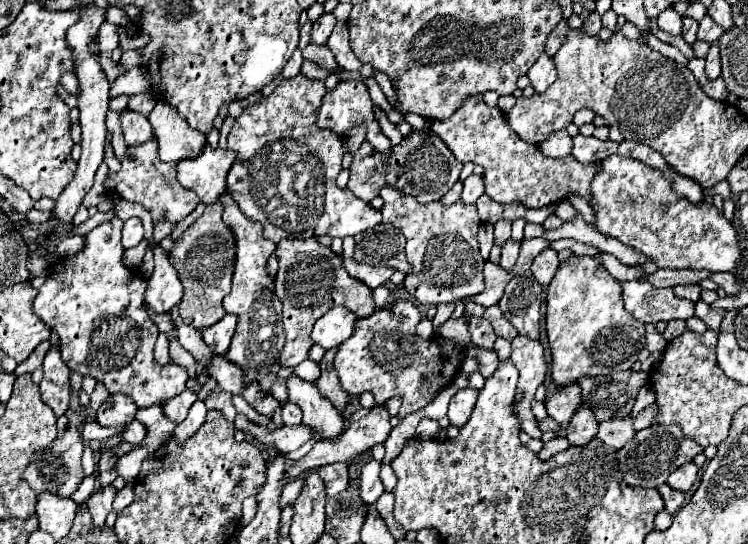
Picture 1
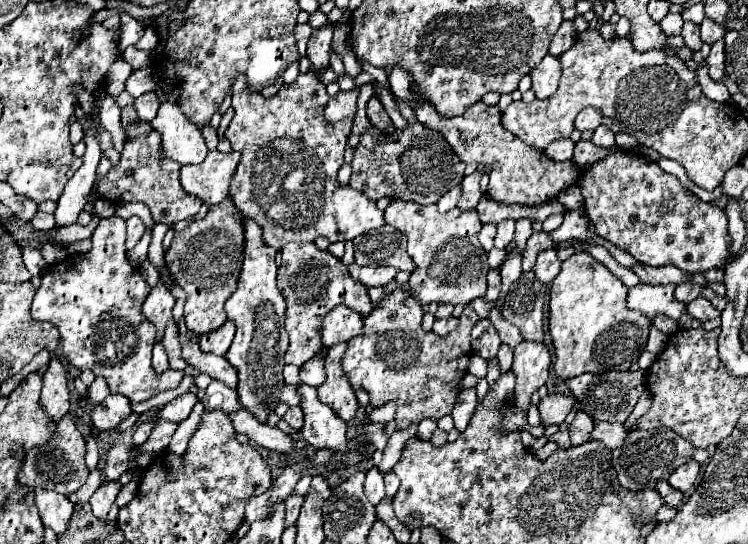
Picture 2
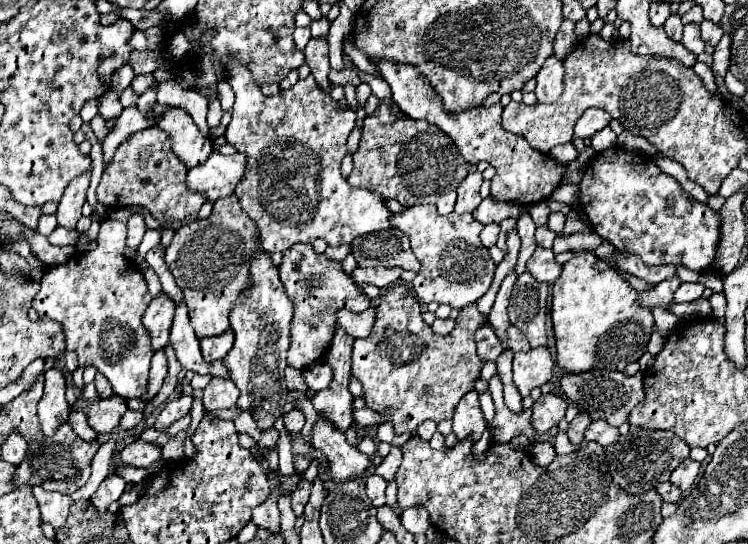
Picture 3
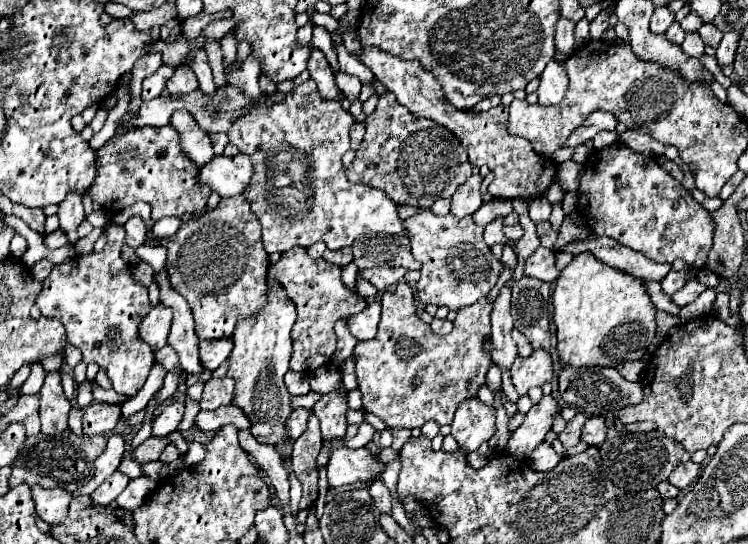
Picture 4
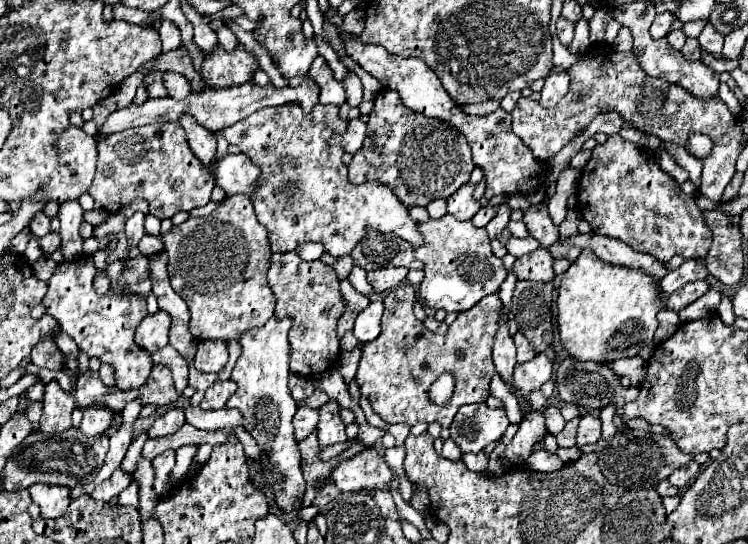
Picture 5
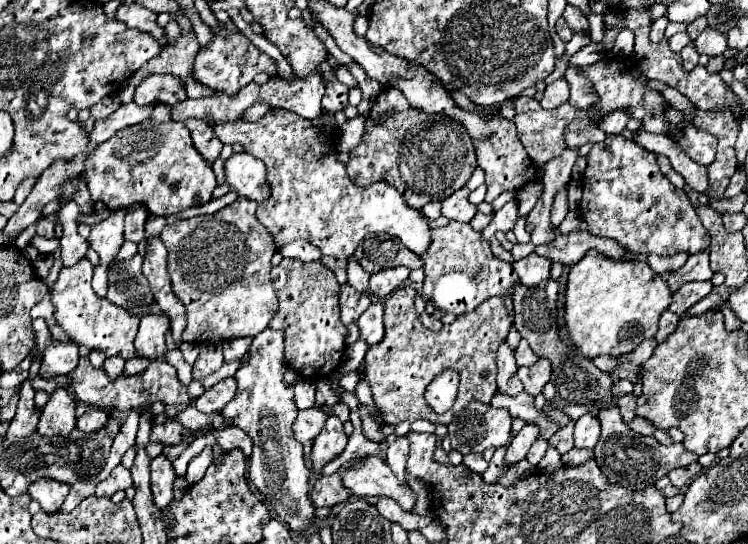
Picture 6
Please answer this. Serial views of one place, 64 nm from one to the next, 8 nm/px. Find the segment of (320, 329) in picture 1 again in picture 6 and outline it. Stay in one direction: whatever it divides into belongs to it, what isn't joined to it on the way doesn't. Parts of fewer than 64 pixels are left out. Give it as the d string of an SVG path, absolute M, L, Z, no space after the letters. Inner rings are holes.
M382 302L370 304L370 308L358 318L360 338L368 344L376 344L384 336L384 324L382 324Z

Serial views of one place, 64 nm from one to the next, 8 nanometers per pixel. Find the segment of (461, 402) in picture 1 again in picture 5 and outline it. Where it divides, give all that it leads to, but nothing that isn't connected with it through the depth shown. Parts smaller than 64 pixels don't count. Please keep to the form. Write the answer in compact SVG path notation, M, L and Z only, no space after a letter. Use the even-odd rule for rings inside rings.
M464 404L450 426L450 436L458 448L466 452L480 452L490 442L504 436L508 428L504 408L488 408L486 404Z

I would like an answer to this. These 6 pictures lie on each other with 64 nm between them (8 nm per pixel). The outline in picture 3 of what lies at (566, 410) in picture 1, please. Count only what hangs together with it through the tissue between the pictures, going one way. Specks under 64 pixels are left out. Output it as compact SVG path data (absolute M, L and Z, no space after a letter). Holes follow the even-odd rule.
M542 394L532 406L532 426L538 432L548 432L566 414L568 402L556 394Z

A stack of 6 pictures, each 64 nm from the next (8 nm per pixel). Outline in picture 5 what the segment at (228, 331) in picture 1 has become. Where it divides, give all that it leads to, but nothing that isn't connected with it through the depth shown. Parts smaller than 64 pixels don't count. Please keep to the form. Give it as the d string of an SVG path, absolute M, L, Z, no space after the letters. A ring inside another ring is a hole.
M221 340L198 342L198 354L194 360L194 368L205 373L218 373L228 359L227 343Z

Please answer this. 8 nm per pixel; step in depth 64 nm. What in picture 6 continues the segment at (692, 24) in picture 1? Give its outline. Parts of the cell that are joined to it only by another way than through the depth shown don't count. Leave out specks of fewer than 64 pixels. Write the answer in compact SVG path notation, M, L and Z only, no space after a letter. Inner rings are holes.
M692 40L688 42L686 48L682 48L680 56L682 56L682 64L684 64L686 70L692 70L698 64L698 50L696 50L696 46L694 46Z

